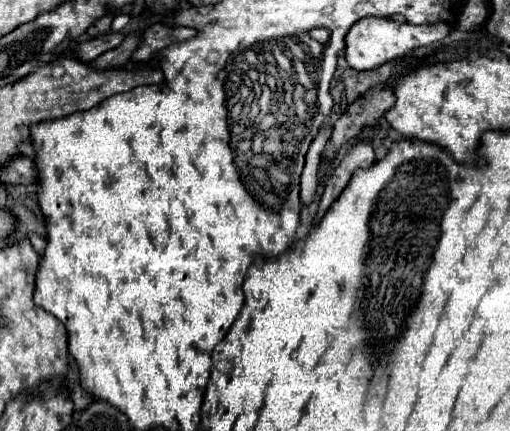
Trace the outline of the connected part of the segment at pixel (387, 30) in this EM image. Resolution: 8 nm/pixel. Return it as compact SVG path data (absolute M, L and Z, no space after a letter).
M365 17L357 21L351 31L345 37L345 59L349 67L357 71L369 71L377 69L387 63L397 63L405 57L409 57L415 49L431 47L439 41L443 41L449 33L451 25L437 23L437 25L411 25L411 23L398 23L392 19L377 19L377 17Z

